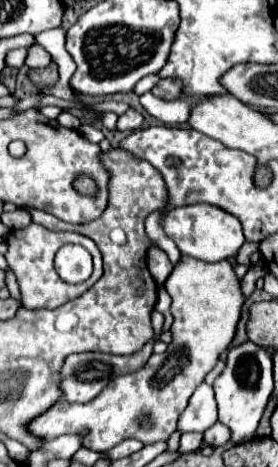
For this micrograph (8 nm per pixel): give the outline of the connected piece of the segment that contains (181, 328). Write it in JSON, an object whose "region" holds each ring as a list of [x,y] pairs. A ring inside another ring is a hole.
{"region":[[[182,258],[164,286],[172,298],[170,312],[174,316],[170,328],[174,340],[168,344],[168,350],[164,354],[152,354],[142,370],[114,378],[98,398],[86,404],[58,400],[46,414],[30,422],[29,425],[35,425],[36,436],[51,440],[60,434],[88,430],[90,434],[84,436],[82,446],[92,450],[110,450],[126,438],[136,438],[142,444],[166,442],[170,438],[192,392],[204,380],[206,372],[212,370],[220,352],[232,342],[244,296],[228,260],[202,262]],[[142,414],[152,418],[152,428],[140,428],[136,424],[136,418]]]}

